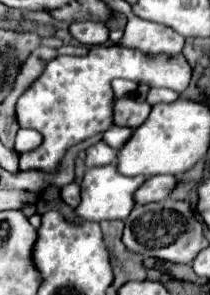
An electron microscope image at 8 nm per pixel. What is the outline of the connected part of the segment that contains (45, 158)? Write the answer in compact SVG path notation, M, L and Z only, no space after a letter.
M93 46L87 56L57 56L47 62L43 74L17 100L17 120L21 128L33 128L43 134L41 146L19 156L19 170L41 170L55 174L67 148L107 130L113 124L111 80L130 79L145 86L171 88L183 92L189 86L193 68L183 54L175 58L145 56L131 48Z

